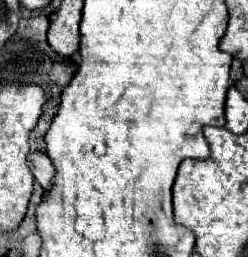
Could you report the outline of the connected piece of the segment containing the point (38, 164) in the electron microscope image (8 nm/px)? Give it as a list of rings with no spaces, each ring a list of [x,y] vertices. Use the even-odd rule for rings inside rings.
[[[31,152],[29,154],[29,166],[31,166],[35,180],[41,184],[43,192],[49,192],[53,176],[55,176],[55,166],[51,164],[51,158],[41,154],[41,152]]]

